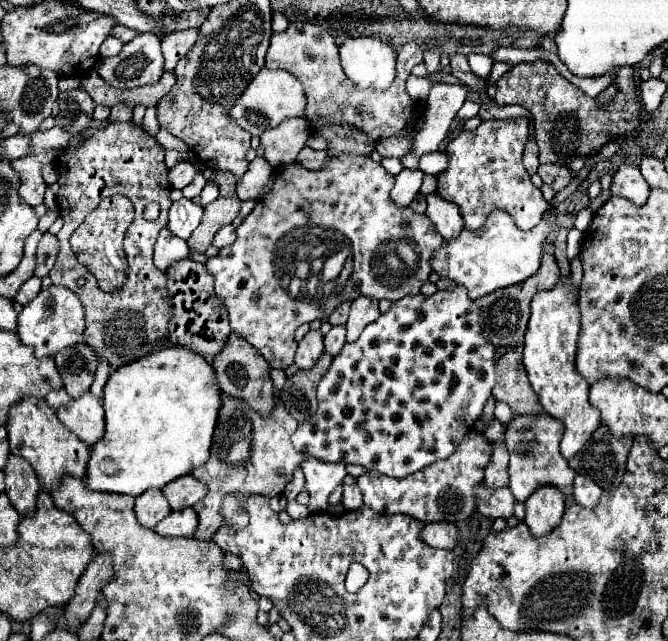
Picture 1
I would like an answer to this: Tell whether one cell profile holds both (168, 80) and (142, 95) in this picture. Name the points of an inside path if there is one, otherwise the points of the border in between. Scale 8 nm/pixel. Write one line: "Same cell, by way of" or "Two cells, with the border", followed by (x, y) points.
Same cell, by way of (157, 91)

